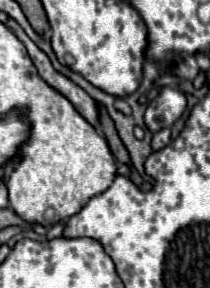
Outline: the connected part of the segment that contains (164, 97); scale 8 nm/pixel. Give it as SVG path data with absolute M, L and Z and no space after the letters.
M162 88L158 98L154 98L144 114L144 122L150 132L170 128L186 110L186 96L176 88Z

